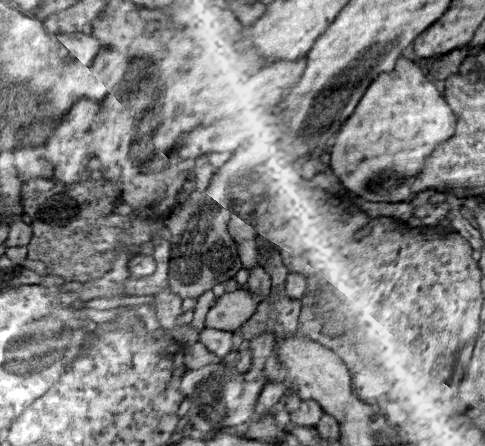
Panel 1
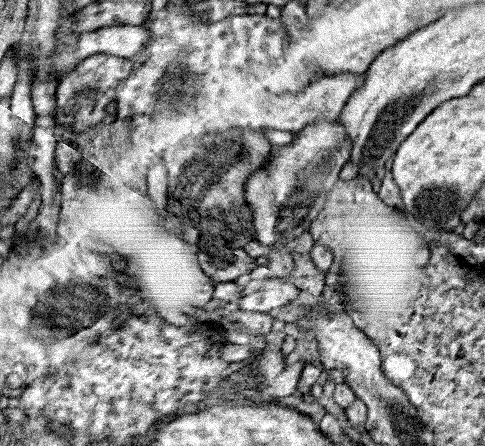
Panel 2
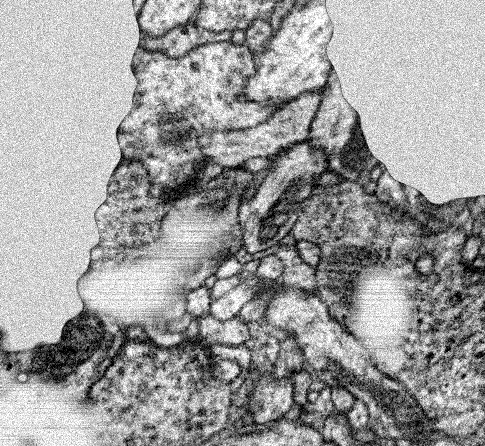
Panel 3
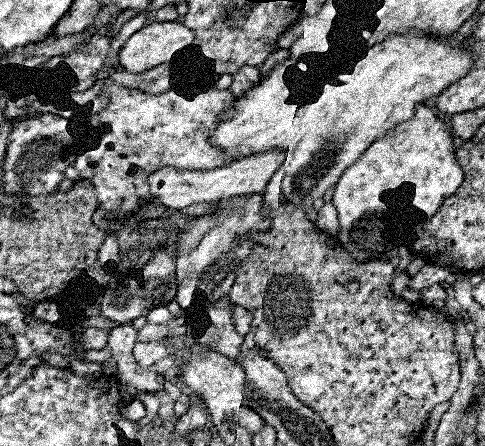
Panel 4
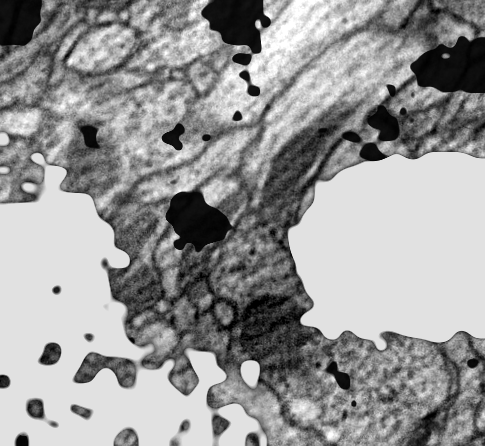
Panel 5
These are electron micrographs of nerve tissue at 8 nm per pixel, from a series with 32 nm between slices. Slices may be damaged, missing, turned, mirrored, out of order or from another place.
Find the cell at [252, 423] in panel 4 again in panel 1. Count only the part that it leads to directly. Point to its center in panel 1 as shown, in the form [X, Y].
[307, 415]

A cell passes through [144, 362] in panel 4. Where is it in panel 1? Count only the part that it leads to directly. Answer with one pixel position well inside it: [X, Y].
[232, 311]

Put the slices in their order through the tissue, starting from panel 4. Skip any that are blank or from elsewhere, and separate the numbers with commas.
4, 3, 2, 5, 1

